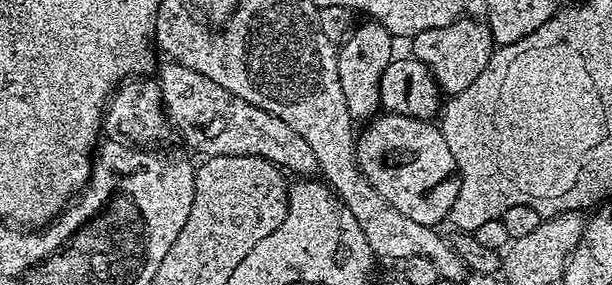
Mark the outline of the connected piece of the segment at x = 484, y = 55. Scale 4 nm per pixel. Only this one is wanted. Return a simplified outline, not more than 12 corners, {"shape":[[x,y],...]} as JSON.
{"shape":[[475,17],[410,36],[440,92],[469,89],[489,65],[491,28]]}

